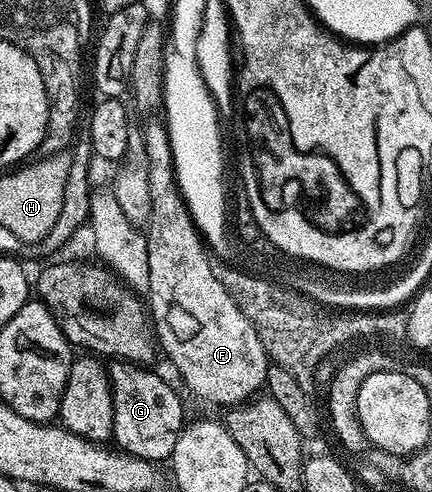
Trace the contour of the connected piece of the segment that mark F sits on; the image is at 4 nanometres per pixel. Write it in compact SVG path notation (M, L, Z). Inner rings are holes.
M166 127L159 128L143 128L143 136L145 142L145 153L149 160L149 189L150 189L150 205L152 207L151 219L145 228L148 248L148 264L149 264L149 282L145 293L146 303L149 305L149 315L155 326L155 335L157 337L158 347L165 355L171 359L171 364L177 371L183 375L183 380L200 396L203 400L212 400L215 404L223 404L222 406L234 406L254 397L266 385L267 382L267 366L269 357L265 346L261 342L261 338L257 334L257 330L253 326L253 322L249 322L249 318L245 318L245 314L239 309L239 303L229 294L229 290L217 278L217 274L213 274L210 266L210 255L205 247L205 241L195 226L195 220L191 216L191 211L187 208L187 199L183 197L183 191L179 189L179 179L175 177L175 159L173 158L173 150L171 149L171 139L167 137Z

